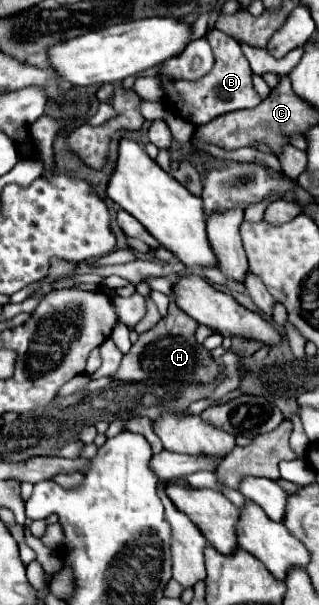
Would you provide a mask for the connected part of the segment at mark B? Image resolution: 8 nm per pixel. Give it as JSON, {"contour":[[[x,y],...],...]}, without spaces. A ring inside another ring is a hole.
{"contour":[[[218,29],[210,31],[208,41],[216,59],[210,75],[198,81],[170,81],[162,77],[162,85],[168,95],[166,103],[170,105],[170,109],[196,127],[212,121],[218,115],[238,111],[238,109],[250,109],[260,103],[260,97],[252,89],[252,69],[250,69],[250,63],[246,61],[246,55],[242,53],[240,43]]]}

